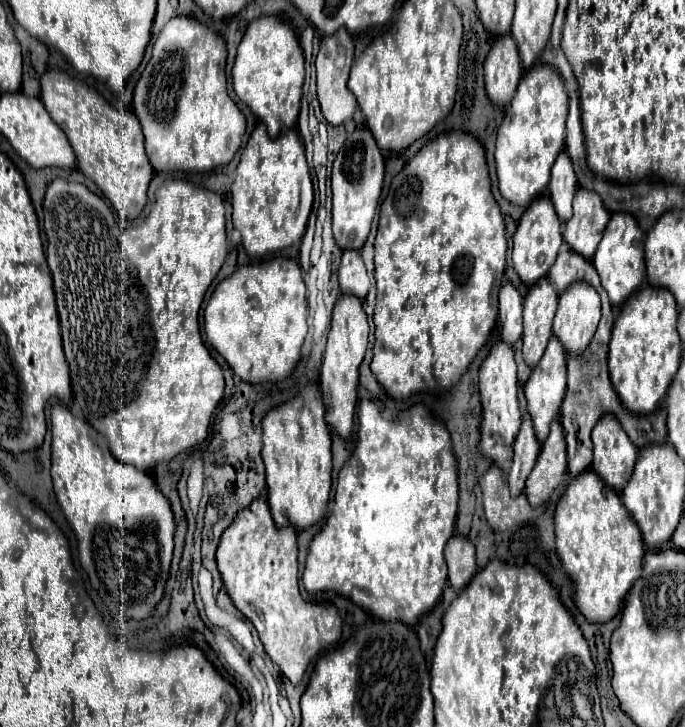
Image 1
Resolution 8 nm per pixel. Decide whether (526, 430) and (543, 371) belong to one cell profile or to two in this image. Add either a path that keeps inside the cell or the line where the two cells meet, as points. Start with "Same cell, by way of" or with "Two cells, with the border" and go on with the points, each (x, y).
Two cells, with the border (523, 383), (525, 399), (527, 402), (527, 409), (531, 416), (534, 432), (536, 433), (536, 436), (538, 437), (538, 440), (541, 443)

